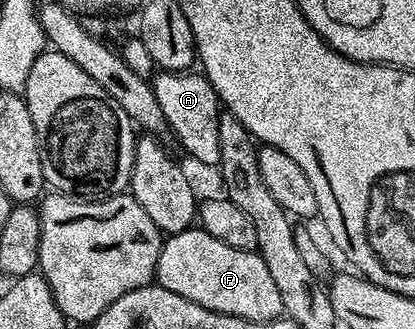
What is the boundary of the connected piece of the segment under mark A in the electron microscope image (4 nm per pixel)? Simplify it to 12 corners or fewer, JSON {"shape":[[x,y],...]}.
{"shape":[[159,71],[169,131],[202,164],[220,158],[220,101],[205,75]]}

